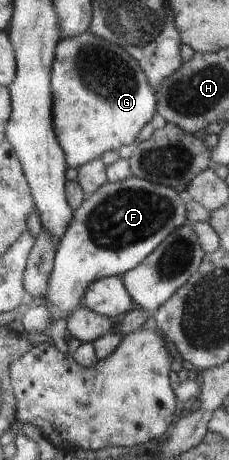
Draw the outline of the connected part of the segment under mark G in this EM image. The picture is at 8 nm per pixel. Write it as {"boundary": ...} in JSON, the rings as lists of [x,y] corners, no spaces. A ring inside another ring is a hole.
{"boundary":[[[90,30],[75,38],[64,38],[57,51],[52,83],[56,97],[56,129],[61,146],[68,156],[71,168],[77,171],[89,162],[100,159],[109,150],[120,150],[125,146],[135,147],[139,133],[158,114],[158,94],[149,82],[148,72],[140,60],[126,46],[109,42]]]}

